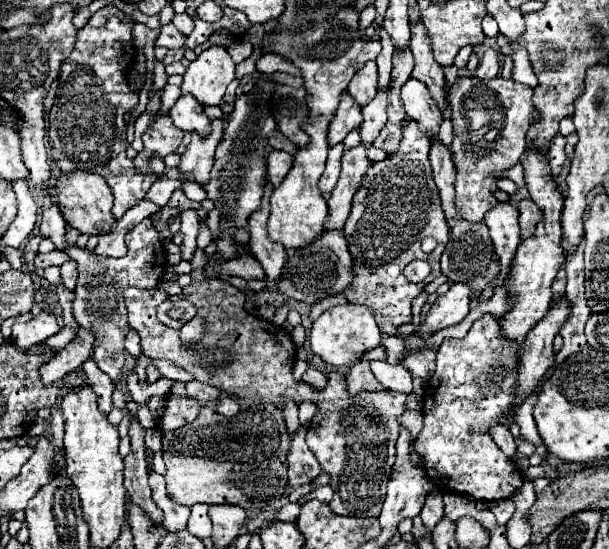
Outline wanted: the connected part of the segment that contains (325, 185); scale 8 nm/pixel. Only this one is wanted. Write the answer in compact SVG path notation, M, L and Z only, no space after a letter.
M339 142L339 144L329 148L329 158L327 158L327 164L325 164L325 172L319 178L319 190L321 192L331 192L335 188L337 178L339 178L339 170L341 170L343 150L345 150L343 142Z

